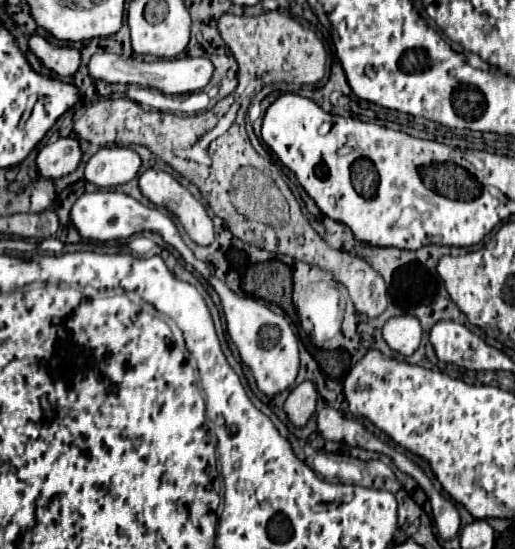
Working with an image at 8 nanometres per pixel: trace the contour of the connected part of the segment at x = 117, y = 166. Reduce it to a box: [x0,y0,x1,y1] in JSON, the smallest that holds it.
[85,147,141,187]

